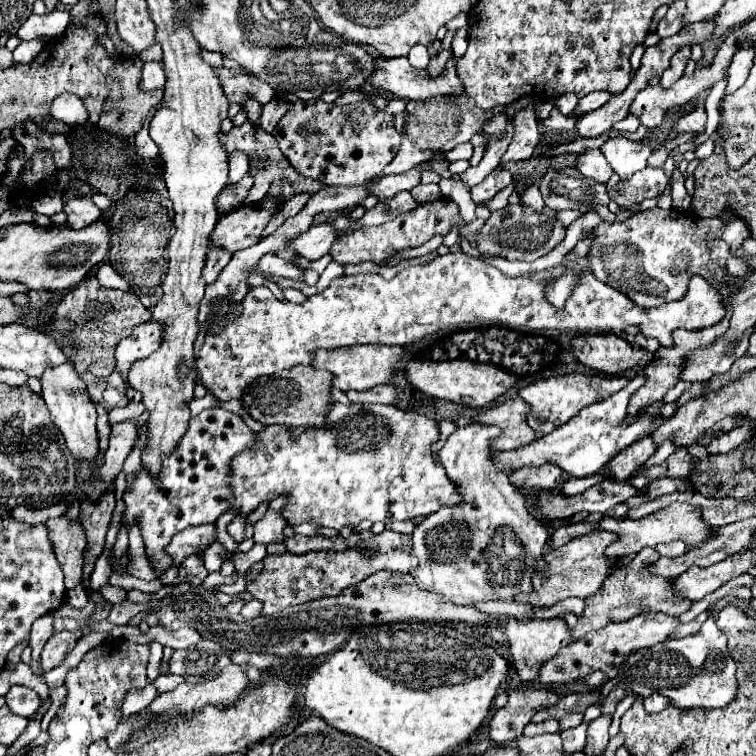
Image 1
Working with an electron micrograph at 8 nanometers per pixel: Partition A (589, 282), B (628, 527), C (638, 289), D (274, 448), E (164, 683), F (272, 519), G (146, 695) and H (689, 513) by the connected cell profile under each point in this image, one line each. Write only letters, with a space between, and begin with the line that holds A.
A
B H
C
D
E
F
G

